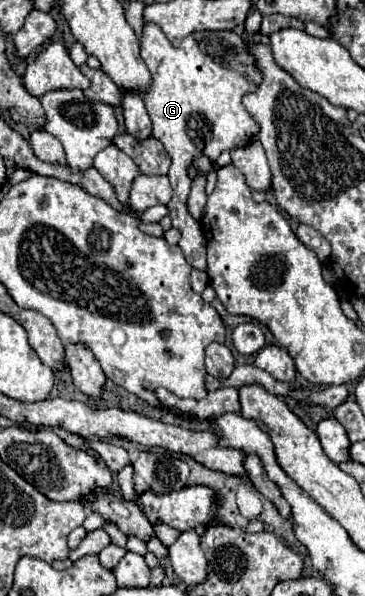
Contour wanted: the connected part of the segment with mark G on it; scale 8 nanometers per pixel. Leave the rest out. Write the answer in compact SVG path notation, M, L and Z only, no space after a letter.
M144 24L140 44L142 60L152 74L150 90L142 94L152 118L152 136L162 142L172 158L168 178L174 196L166 208L172 226L182 232L178 246L182 248L184 258L190 266L206 270L206 238L200 224L186 210L186 198L190 194L188 170L198 156L206 154L216 160L222 150L246 146L246 142L258 134L258 122L244 108L242 96L260 86L262 72L256 66L256 58L250 54L248 42L234 30L194 32L182 40L180 48L174 48L158 26Z

